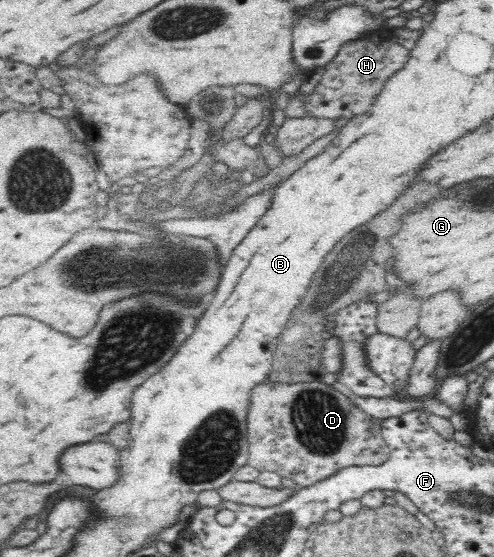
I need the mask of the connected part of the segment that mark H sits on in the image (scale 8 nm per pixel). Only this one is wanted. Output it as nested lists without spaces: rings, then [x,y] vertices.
[[[405,25],[385,27],[345,45],[324,67],[324,73],[313,91],[302,96],[305,117],[353,120],[365,114],[388,79],[405,67],[419,33]]]

